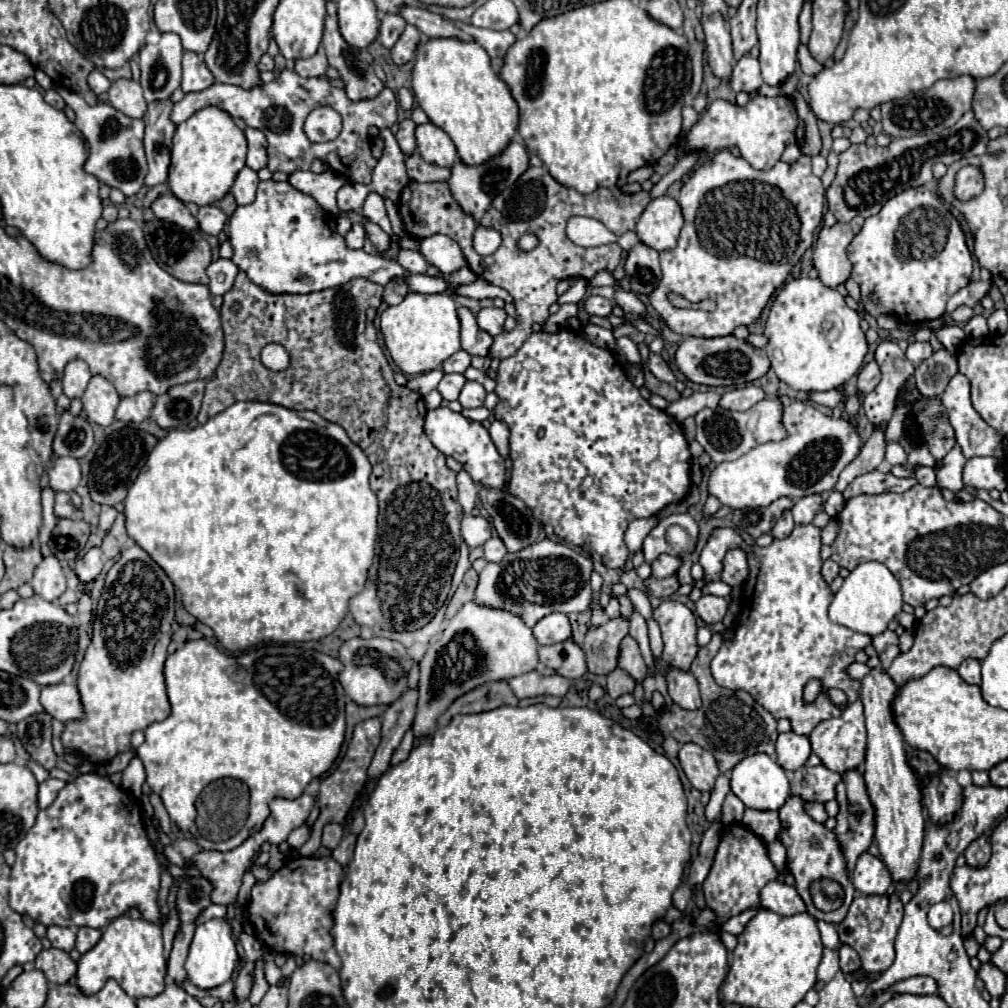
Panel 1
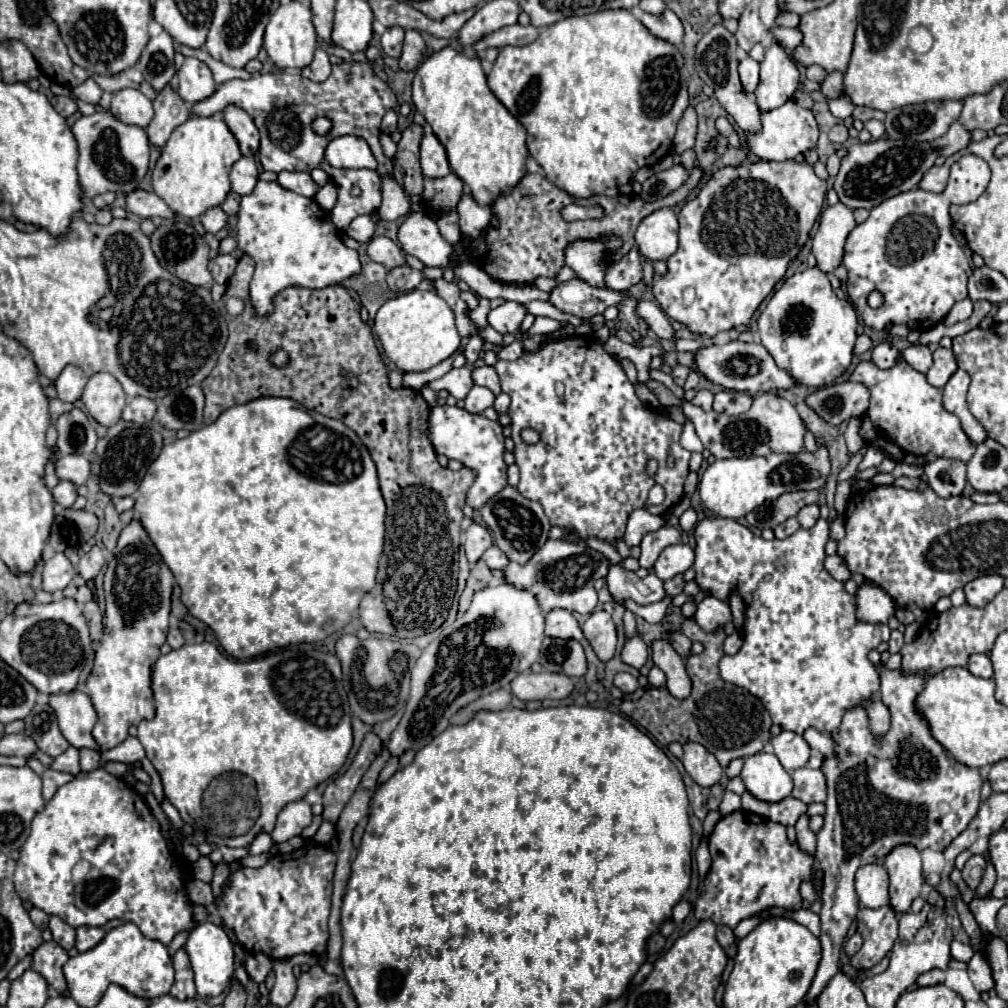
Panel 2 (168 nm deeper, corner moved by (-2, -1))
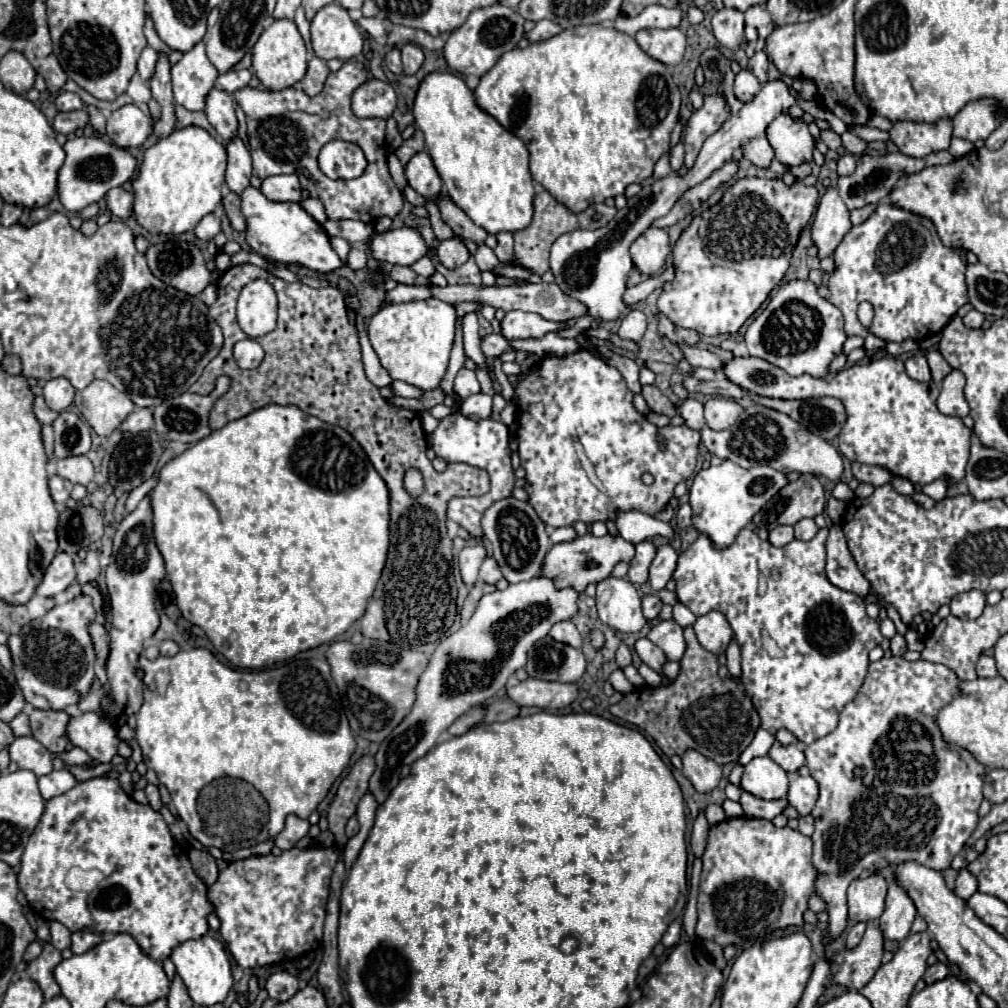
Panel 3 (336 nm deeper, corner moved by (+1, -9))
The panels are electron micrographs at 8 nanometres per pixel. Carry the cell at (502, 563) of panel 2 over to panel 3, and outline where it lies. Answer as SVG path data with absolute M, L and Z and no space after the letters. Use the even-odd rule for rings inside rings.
M487 557L487 559L483 561L481 569L479 569L479 579L481 579L481 581L485 581L485 583L493 583L493 585L495 585L501 577L503 577L503 573L499 571L497 561L495 561L495 559L491 559L491 557Z

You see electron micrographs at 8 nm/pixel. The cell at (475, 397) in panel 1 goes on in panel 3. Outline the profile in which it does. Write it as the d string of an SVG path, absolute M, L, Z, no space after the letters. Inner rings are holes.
M485 393L471 395L471 397L463 399L459 411L471 419L485 419L491 415L491 397Z

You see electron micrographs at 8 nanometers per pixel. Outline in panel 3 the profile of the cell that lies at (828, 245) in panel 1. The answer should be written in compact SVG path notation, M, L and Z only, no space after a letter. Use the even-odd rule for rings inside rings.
M829 187L827 193L821 197L819 207L813 217L813 245L817 247L817 257L825 259L835 253L835 247L843 241L847 231L851 229L849 209L841 201L837 189Z

